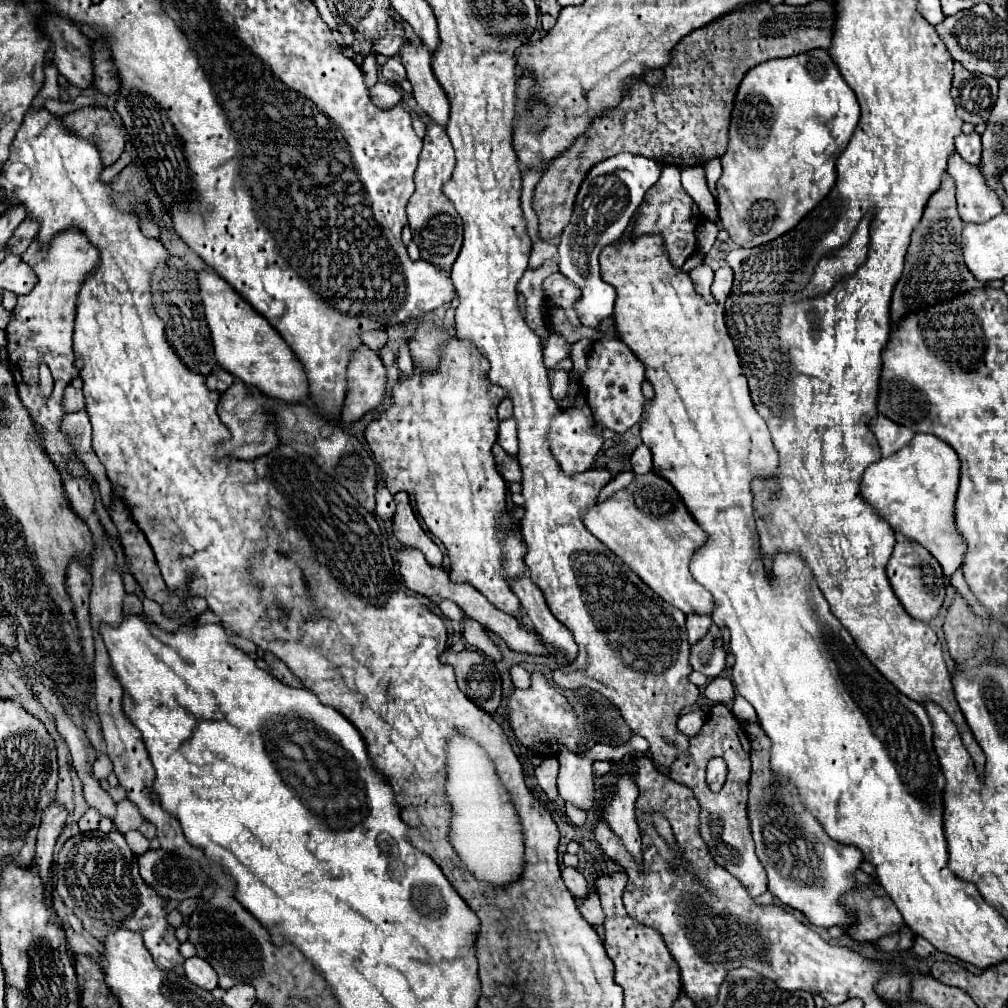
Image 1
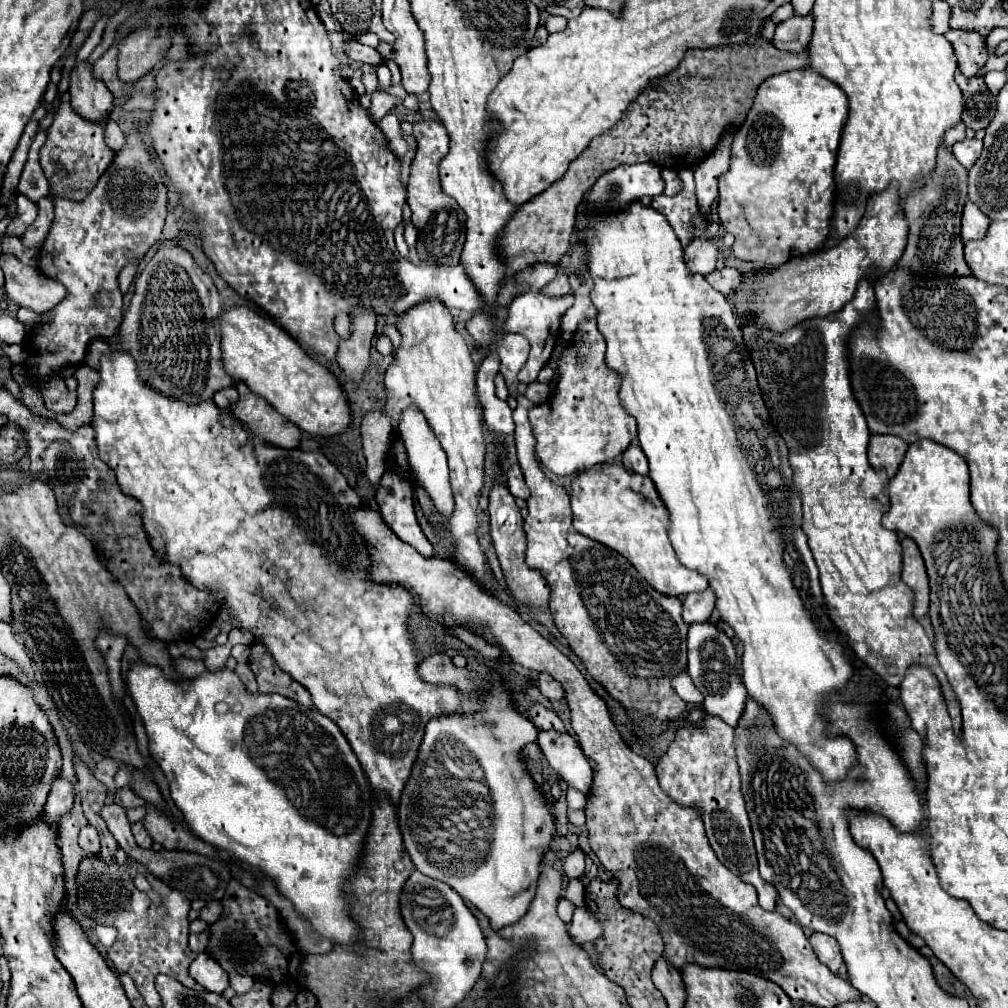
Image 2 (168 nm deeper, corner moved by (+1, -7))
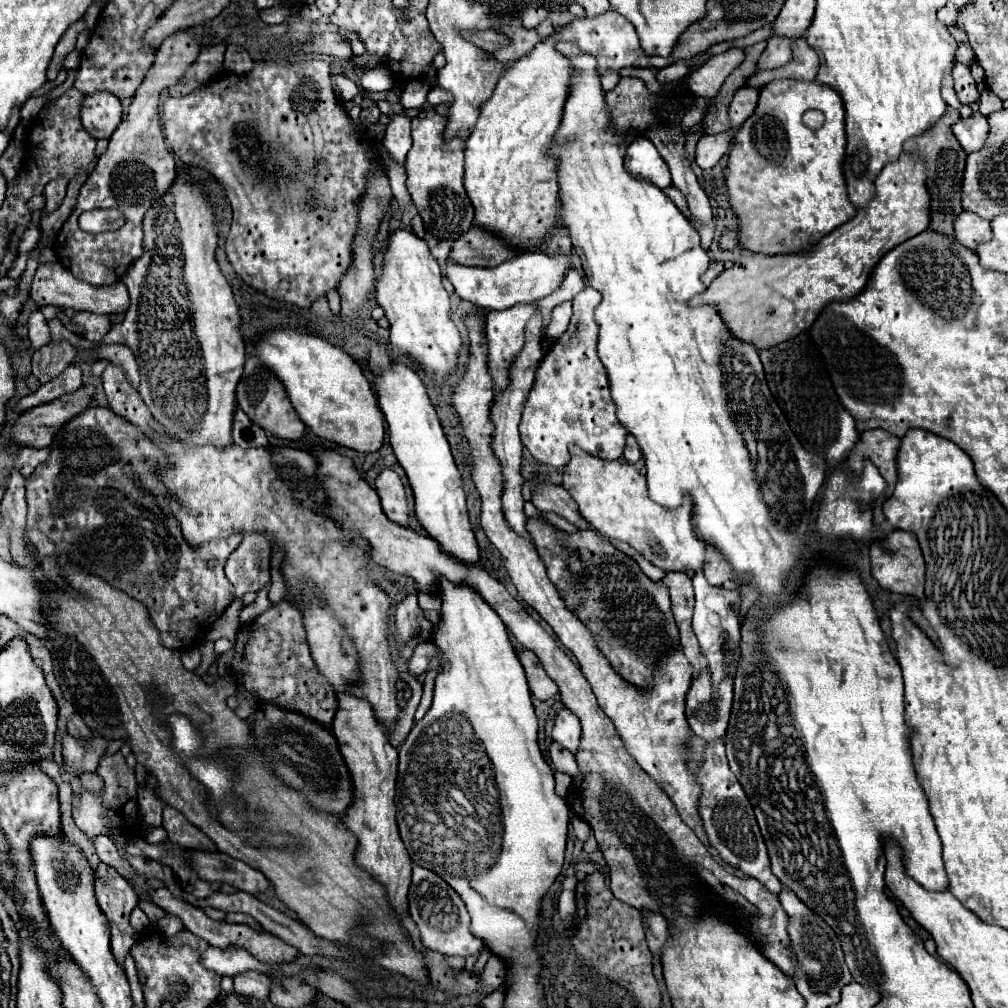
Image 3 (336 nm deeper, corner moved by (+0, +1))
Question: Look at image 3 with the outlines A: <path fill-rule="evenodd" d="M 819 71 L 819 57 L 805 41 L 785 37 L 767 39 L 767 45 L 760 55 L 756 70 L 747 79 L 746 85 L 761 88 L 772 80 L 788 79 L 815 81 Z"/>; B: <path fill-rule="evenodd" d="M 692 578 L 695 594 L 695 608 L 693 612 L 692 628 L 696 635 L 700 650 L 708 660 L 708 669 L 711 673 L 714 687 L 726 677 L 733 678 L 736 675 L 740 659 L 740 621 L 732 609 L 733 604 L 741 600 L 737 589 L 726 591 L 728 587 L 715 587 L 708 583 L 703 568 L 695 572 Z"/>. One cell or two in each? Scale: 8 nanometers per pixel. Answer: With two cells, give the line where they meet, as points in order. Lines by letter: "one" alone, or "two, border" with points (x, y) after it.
A: two, border (795, 40), (791, 44), (791, 56), (782, 66), (753, 74)
B: one

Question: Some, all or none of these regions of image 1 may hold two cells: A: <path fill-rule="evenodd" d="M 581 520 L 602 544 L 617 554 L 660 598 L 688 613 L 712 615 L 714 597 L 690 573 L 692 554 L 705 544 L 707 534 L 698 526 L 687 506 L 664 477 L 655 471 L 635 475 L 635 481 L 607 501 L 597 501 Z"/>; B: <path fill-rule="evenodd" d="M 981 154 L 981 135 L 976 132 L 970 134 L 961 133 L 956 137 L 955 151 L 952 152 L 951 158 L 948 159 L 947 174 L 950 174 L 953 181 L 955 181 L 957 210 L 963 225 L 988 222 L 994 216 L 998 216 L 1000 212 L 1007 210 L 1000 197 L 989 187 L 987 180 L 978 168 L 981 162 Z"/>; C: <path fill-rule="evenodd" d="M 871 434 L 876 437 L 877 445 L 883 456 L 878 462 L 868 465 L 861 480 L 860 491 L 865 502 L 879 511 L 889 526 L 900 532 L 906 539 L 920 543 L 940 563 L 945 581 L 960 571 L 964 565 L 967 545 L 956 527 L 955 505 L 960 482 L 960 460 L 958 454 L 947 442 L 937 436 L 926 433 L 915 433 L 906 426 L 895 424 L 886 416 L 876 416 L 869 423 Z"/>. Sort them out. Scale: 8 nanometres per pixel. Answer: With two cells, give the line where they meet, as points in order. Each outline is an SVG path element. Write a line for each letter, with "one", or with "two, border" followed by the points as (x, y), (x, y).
A: one
B: two, border (956, 150), (965, 161), (977, 166)
C: two, border (915, 433), (906, 445), (890, 455), (882, 457)

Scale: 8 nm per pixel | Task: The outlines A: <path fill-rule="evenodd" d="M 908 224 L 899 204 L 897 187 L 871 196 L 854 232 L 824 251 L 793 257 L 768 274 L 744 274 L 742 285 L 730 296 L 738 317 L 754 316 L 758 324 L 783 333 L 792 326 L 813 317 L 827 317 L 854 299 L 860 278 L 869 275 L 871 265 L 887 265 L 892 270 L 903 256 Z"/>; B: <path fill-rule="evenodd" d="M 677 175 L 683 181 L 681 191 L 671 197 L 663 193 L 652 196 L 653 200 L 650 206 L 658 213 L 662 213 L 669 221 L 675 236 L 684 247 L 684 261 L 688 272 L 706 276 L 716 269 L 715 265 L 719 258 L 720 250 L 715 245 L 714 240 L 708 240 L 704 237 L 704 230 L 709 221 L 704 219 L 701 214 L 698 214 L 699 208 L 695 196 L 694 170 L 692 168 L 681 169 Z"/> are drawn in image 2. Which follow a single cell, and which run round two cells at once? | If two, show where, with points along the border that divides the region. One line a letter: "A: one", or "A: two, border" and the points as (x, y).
A: one
B: two, border (697, 214), (693, 217), (693, 239), (684, 248)

